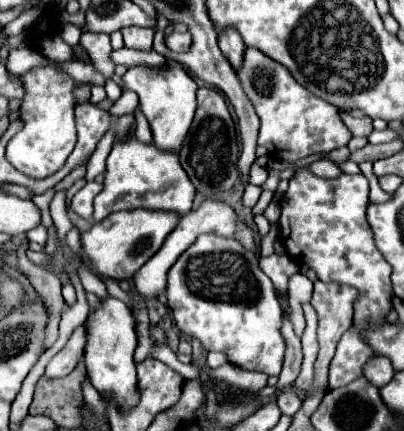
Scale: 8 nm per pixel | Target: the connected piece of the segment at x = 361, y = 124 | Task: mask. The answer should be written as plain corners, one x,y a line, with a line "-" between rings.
339,112
339,114
341,114
343,124
351,130
353,136
367,136
367,134
371,134
371,130
373,130
371,118
367,118
367,116
363,116
363,118
353,118
353,116
349,116
347,112

